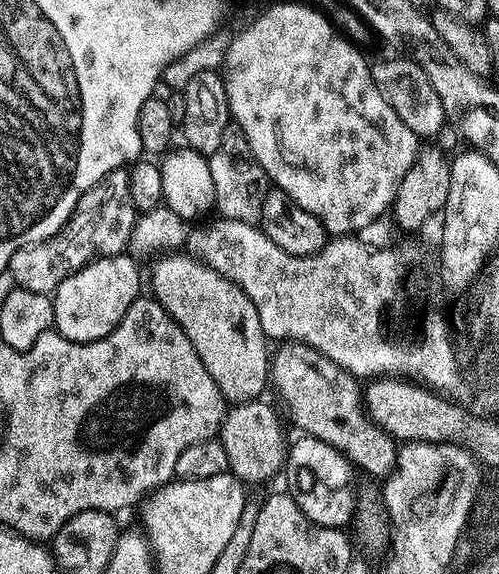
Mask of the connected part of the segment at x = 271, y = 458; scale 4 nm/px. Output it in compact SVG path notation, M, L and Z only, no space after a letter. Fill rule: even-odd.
M260 399L234 404L224 414L220 425L219 440L229 458L229 471L249 485L271 478L278 470L282 470L286 462L287 439L283 437L276 411L265 402Z

